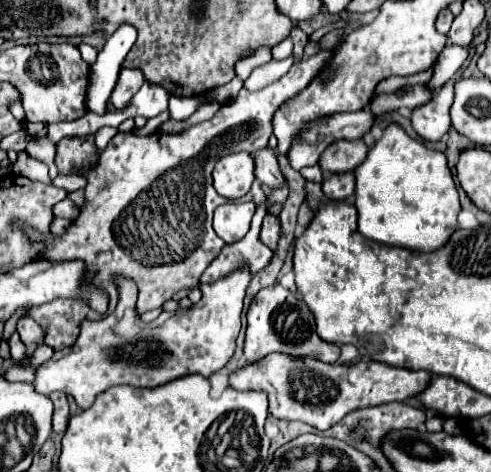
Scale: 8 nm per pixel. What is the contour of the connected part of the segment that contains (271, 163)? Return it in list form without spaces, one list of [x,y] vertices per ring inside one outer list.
[[[265,146],[265,148],[257,150],[253,154],[253,160],[255,160],[255,178],[261,184],[267,184],[271,188],[281,186],[283,174],[281,174],[281,168],[279,168],[279,162],[277,162],[277,154],[275,154],[273,148]]]

